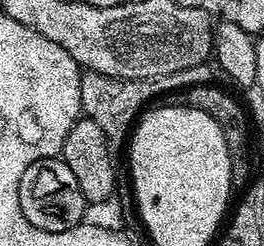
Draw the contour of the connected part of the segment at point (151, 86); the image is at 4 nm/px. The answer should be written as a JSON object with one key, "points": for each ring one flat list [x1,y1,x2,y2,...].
{"points":[[209,62,191,66,187,70,179,70,179,74,167,74,154,80,124,80,85,70,82,71,79,82,81,110,88,119,94,120,105,132,107,150,114,158,117,158,120,157,120,152,122,155,123,145,126,143,135,121,142,115,146,106,154,103,152,100,156,96,166,95,165,97,168,97,178,90,188,90,192,84,212,84,215,80,213,72,215,73,214,65]]}

